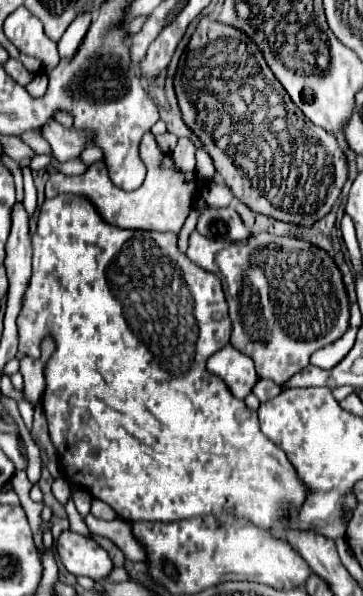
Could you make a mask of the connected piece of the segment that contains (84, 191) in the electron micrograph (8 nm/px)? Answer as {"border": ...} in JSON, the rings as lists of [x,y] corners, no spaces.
{"border":[[[146,133],[142,143],[140,143],[140,159],[146,165],[146,179],[144,179],[142,187],[138,187],[136,191],[126,193],[122,189],[116,189],[116,185],[112,185],[112,181],[108,177],[106,163],[96,161],[88,167],[88,171],[84,175],[78,175],[78,177],[70,177],[70,175],[64,175],[64,173],[50,175],[50,179],[46,183],[46,197],[52,199],[60,193],[84,195],[98,209],[100,217],[114,227],[178,233],[184,219],[190,213],[190,201],[196,197],[196,193],[200,193],[202,185],[196,181],[194,173],[180,175],[180,173],[174,171],[170,155],[164,155],[158,149],[152,133]]]}

